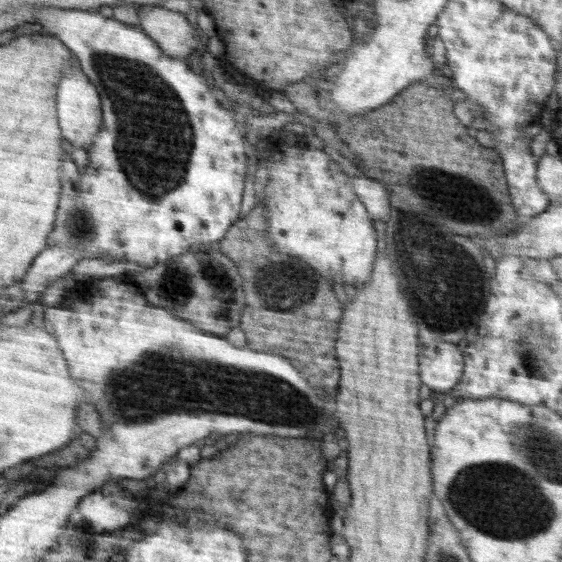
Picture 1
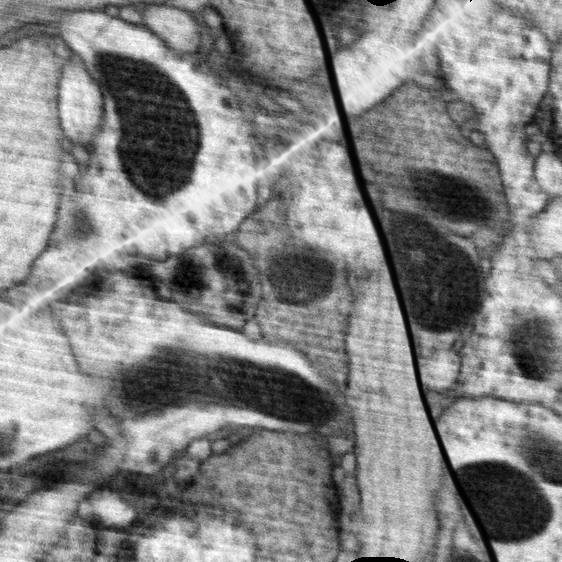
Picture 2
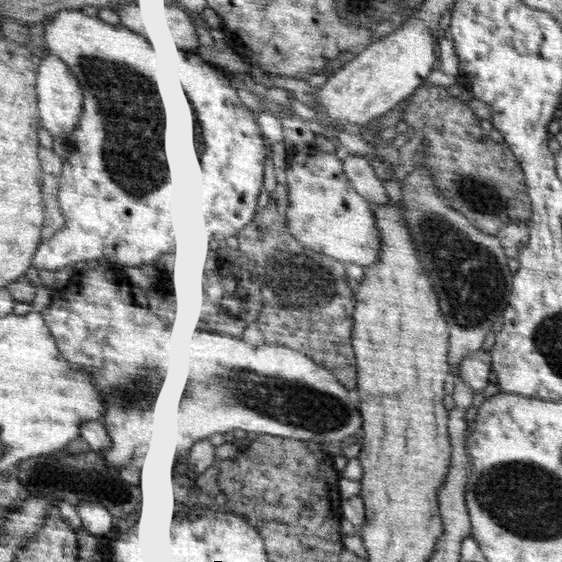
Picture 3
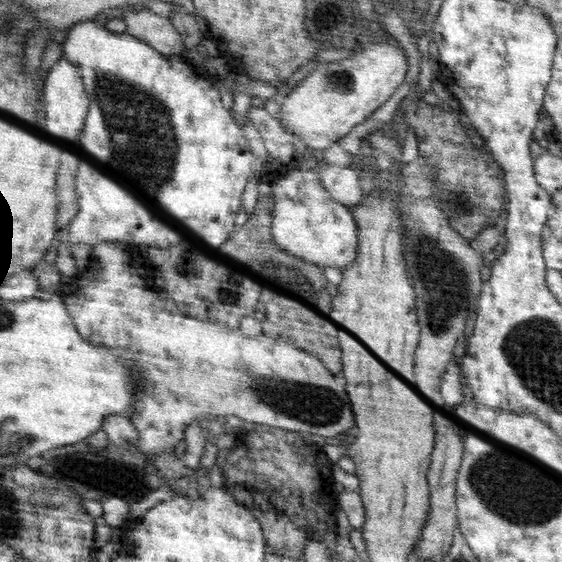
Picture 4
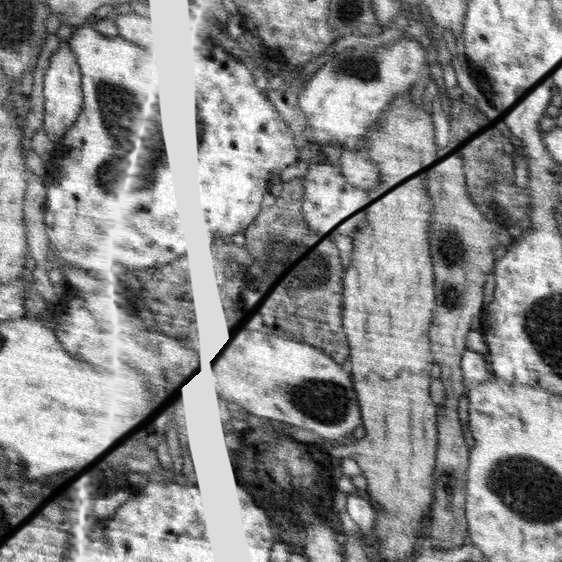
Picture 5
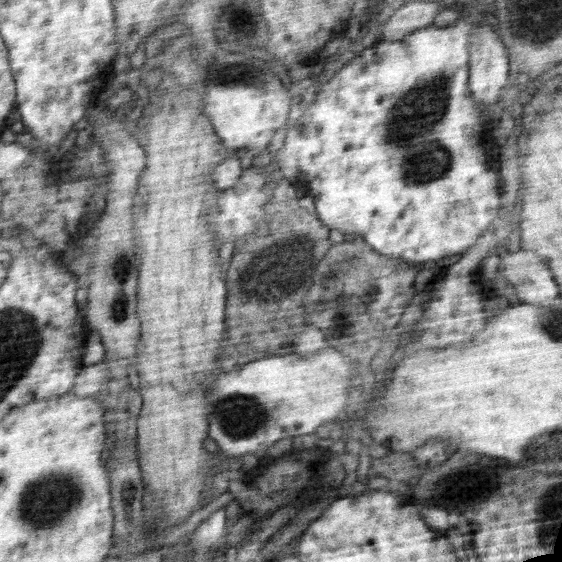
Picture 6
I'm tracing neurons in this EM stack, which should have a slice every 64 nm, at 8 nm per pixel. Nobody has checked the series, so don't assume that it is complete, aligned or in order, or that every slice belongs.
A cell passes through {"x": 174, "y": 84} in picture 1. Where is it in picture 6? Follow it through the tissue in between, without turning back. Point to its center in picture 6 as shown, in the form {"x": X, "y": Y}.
{"x": 432, "y": 195}

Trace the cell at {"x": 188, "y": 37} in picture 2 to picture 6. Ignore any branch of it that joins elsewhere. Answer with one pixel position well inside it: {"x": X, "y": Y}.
{"x": 414, "y": 15}

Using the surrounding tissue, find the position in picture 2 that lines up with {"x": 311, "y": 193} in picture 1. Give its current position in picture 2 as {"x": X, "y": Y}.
{"x": 327, "y": 185}

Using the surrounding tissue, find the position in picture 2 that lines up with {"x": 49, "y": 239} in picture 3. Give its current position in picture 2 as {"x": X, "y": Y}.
{"x": 59, "y": 240}

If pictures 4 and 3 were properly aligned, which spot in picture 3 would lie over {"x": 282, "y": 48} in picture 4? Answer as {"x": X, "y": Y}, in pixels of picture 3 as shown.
{"x": 303, "y": 39}

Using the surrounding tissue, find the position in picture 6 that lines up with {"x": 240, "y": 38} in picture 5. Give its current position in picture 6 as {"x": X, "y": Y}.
{"x": 348, "y": 42}

